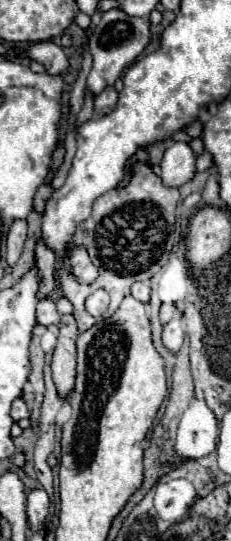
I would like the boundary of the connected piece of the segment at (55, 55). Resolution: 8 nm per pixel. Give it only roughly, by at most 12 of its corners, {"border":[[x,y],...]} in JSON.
{"border":[[39,42],[27,48],[47,74],[65,76],[69,60],[61,46]]}

